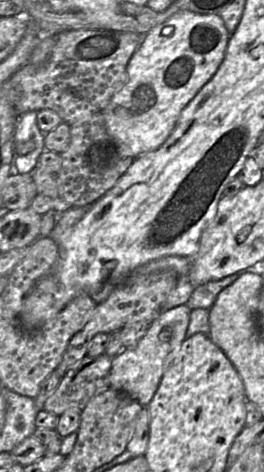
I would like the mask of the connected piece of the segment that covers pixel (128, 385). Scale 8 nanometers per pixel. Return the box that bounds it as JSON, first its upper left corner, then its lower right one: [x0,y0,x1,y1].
[109,304,190,407]

